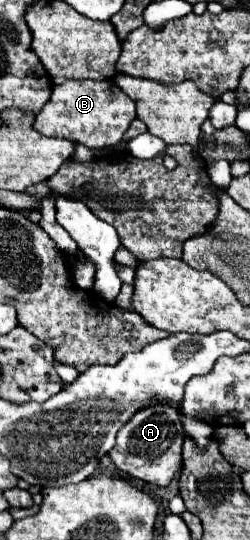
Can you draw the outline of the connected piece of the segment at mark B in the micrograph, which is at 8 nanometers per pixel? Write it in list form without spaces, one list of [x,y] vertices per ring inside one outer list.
[[[66,80],[52,88],[50,102],[34,118],[34,130],[52,138],[66,138],[88,148],[104,148],[120,142],[130,122],[136,118],[136,104],[108,80]]]

